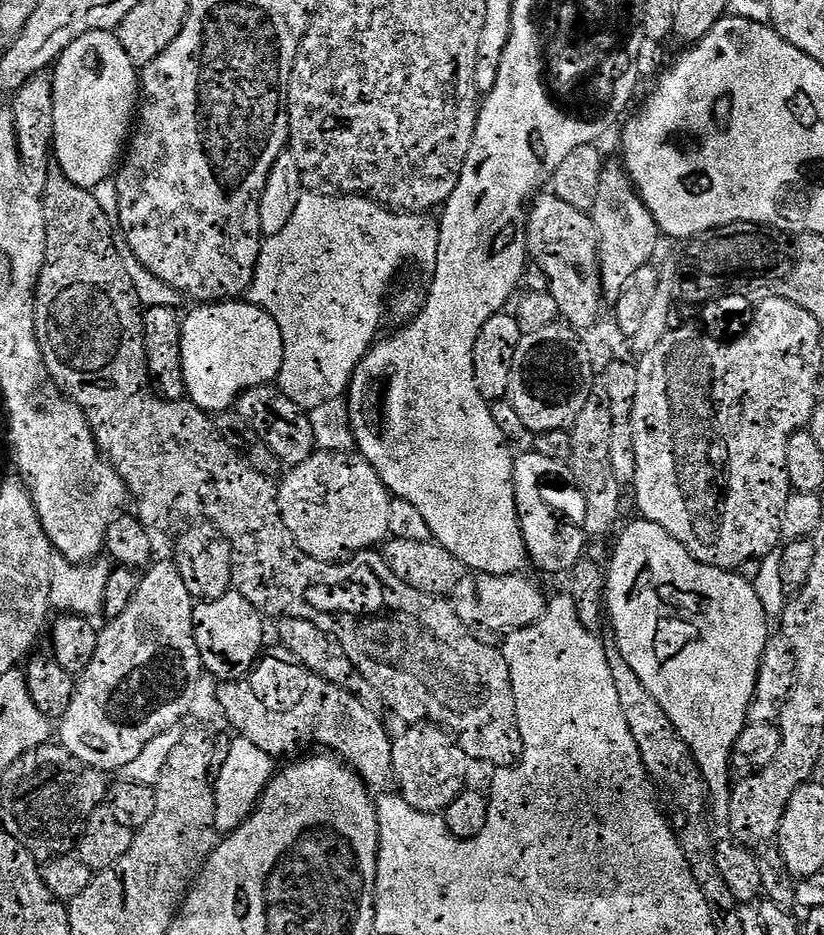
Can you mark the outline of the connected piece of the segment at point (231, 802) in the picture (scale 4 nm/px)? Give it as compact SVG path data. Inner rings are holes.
M245 736L233 740L222 766L217 769L213 788L214 794L214 822L217 833L227 834L235 828L256 809L256 803L264 795L269 782L276 773L275 759L257 741Z

